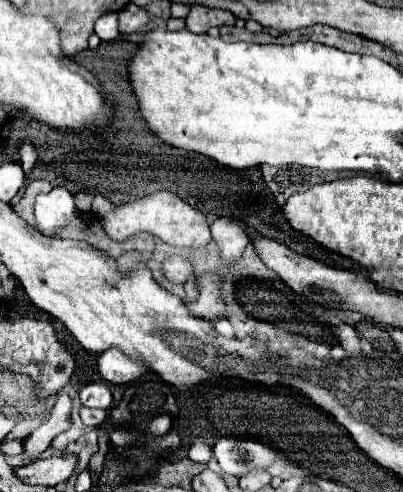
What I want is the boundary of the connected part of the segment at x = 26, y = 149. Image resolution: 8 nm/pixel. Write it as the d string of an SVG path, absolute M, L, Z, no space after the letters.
M27 142L27 144L23 144L21 146L21 166L23 166L23 171L27 175L29 174L29 170L33 168L33 164L35 164L35 150L33 150L33 146Z

